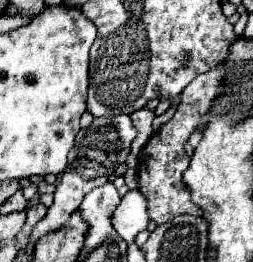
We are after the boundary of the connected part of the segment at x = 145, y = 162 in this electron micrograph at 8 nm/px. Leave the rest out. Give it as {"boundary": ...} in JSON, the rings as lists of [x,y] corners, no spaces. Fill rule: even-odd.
{"boundary":[[[217,66],[211,72],[197,76],[193,84],[189,84],[189,88],[181,92],[181,102],[173,118],[167,124],[163,124],[159,132],[151,136],[151,140],[139,154],[139,164],[137,164],[139,190],[147,198],[147,214],[149,220],[153,220],[155,224],[165,224],[177,214],[195,214],[195,216],[201,214],[201,210],[189,200],[189,192],[181,182],[181,174],[187,170],[189,164],[189,156],[183,150],[183,142],[199,126],[199,118],[209,110],[211,102],[221,92],[221,84],[223,84],[223,66]]]}

